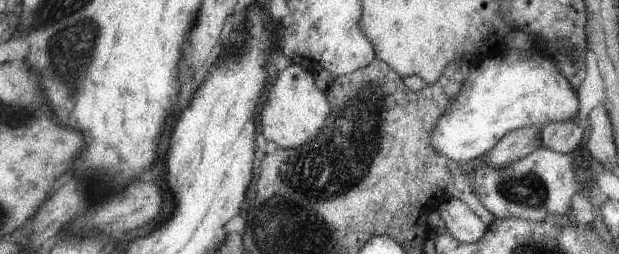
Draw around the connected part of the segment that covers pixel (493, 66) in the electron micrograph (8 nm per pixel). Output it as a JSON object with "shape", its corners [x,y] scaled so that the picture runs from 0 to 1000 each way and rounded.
{"shape":[[[829,193],[821,197],[821,217],[798,217],[798,224],[772,224],[772,240],[769,240],[769,264],[763,256],[758,268],[758,303],[753,319],[748,323],[748,343],[745,358],[738,366],[737,378],[729,386],[725,413],[721,421],[716,453],[706,472],[703,488],[703,504],[696,520],[698,539],[698,587],[701,594],[708,594],[716,602],[722,622],[727,622],[730,634],[745,638],[745,642],[759,642],[764,626],[769,626],[772,614],[782,610],[790,594],[792,583],[796,583],[798,571],[805,563],[805,551],[809,547],[811,535],[816,535],[817,524],[827,520],[834,504],[850,504],[850,500],[863,500],[868,492],[879,496],[882,488],[889,488],[892,480],[931,480],[932,449],[935,445],[935,390],[934,374],[929,366],[926,343],[922,339],[921,319],[910,299],[910,287],[895,256],[890,240],[863,240],[863,232],[856,232],[850,205],[866,205],[866,201],[832,201]]]}

